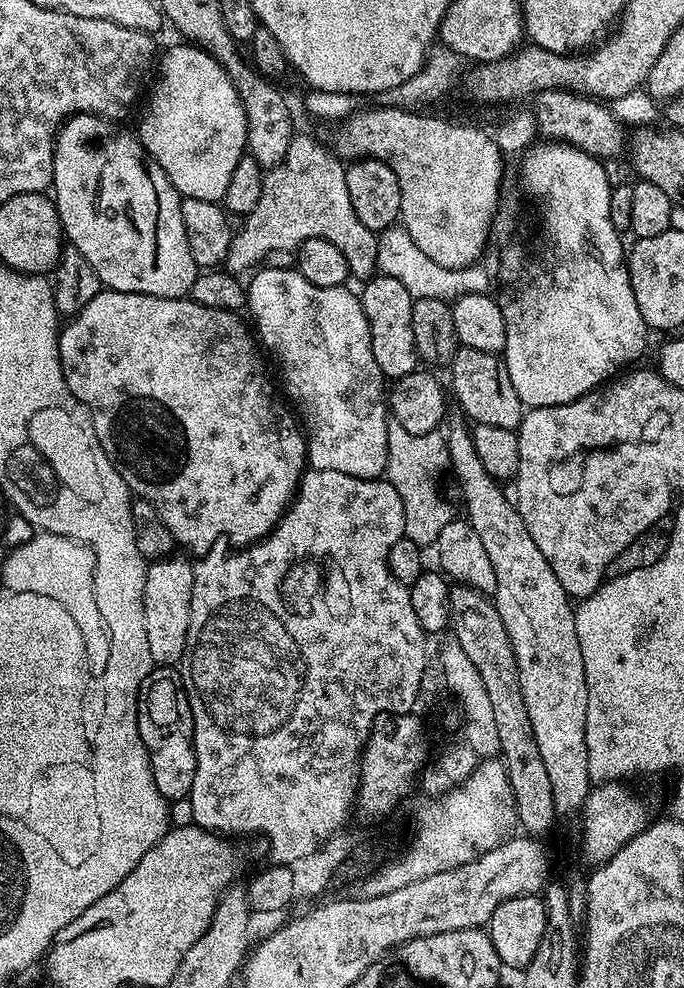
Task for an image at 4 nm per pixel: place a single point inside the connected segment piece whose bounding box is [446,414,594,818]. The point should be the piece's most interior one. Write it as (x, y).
(539, 616)

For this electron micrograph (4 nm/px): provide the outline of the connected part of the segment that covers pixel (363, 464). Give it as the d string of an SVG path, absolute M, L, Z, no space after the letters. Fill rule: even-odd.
M264 266L260 270L252 281L247 281L246 308L252 311L251 323L259 343L265 349L268 347L273 358L280 363L284 388L289 396L287 399L294 408L296 403L295 411L306 433L307 463L318 470L338 470L338 474L350 474L363 480L383 477L388 464L387 428L390 419L386 378L382 370L378 370L378 362L374 362L370 326L359 295L351 292L348 286L314 286L314 282L302 278L295 268L272 269Z

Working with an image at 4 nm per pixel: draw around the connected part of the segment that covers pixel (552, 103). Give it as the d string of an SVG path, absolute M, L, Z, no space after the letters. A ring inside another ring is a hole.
M548 88L535 93L535 100L536 130L545 141L569 144L597 158L616 156L623 150L625 125L616 119L611 107L599 99L570 92L567 88Z

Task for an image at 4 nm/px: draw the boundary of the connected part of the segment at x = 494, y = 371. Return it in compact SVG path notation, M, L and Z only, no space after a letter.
M457 347L450 371L452 371L451 395L454 400L456 395L461 408L459 411L469 421L486 426L519 429L520 420L524 417L526 409L518 398L518 390L514 390L514 382L510 382L510 374L506 370L503 359L497 353Z

